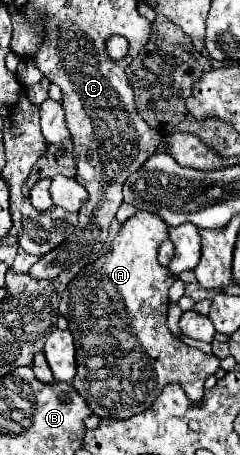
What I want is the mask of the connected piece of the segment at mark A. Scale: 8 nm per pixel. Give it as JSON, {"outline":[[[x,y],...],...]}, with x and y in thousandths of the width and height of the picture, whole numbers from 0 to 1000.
{"outline":[[[571,462],[529,488],[504,492],[496,514],[471,523],[463,549],[363,580],[254,646],[246,686],[279,699],[321,765],[321,822],[304,831],[304,848],[329,857],[329,866],[346,866],[346,875],[363,875],[388,905],[354,921],[363,943],[396,943],[417,919],[546,919],[546,910],[613,901],[696,840],[746,840],[779,875],[804,888],[829,888],[854,866],[854,831],[913,813],[904,782],[771,760],[696,721],[696,642],[729,607],[713,607],[713,598],[654,576],[654,545],[704,519],[696,501],[704,497],[654,470]]]}

